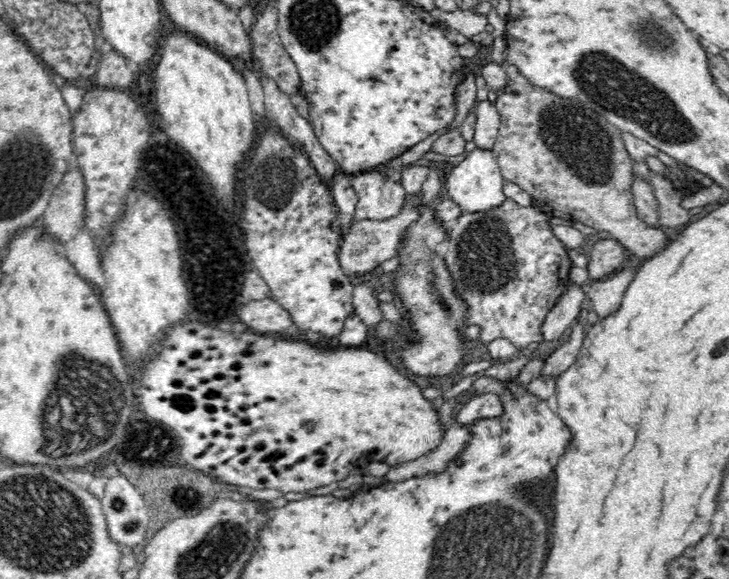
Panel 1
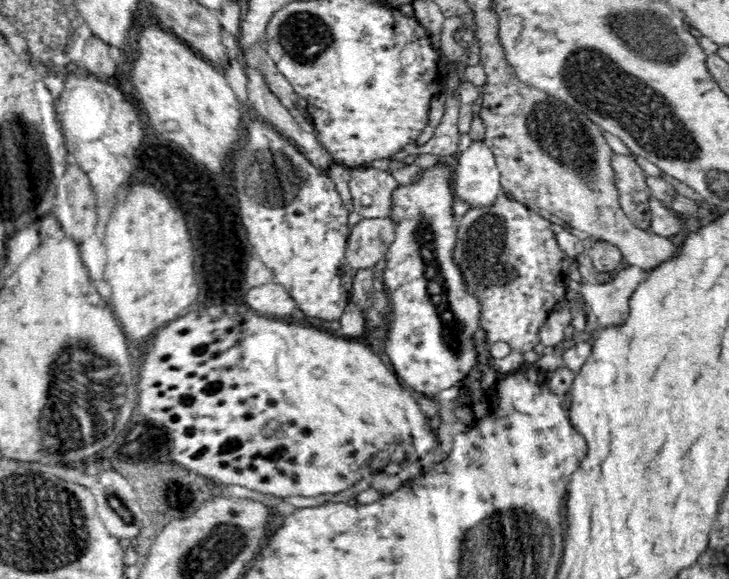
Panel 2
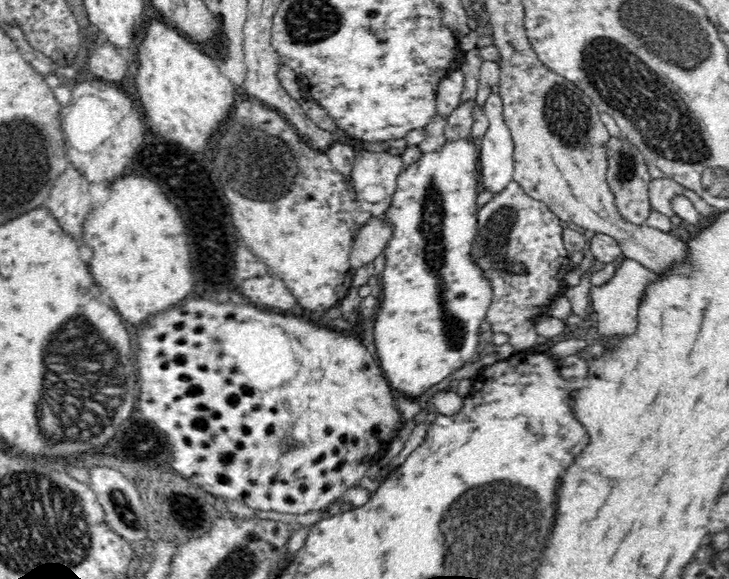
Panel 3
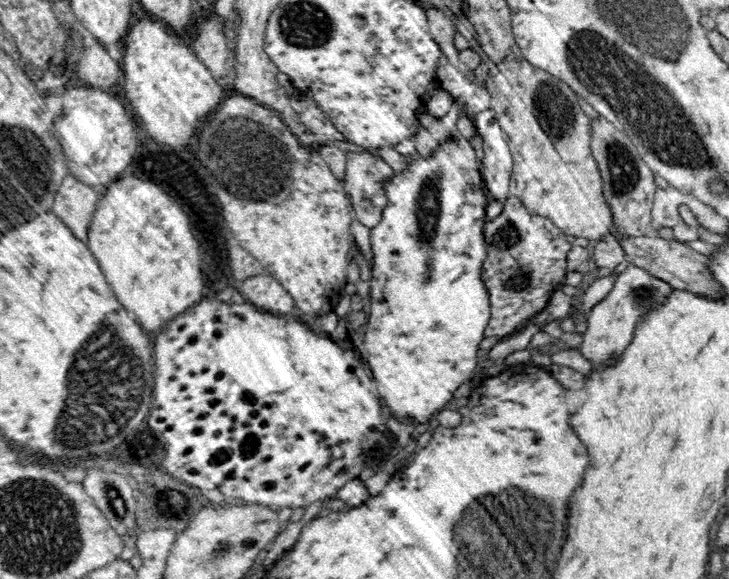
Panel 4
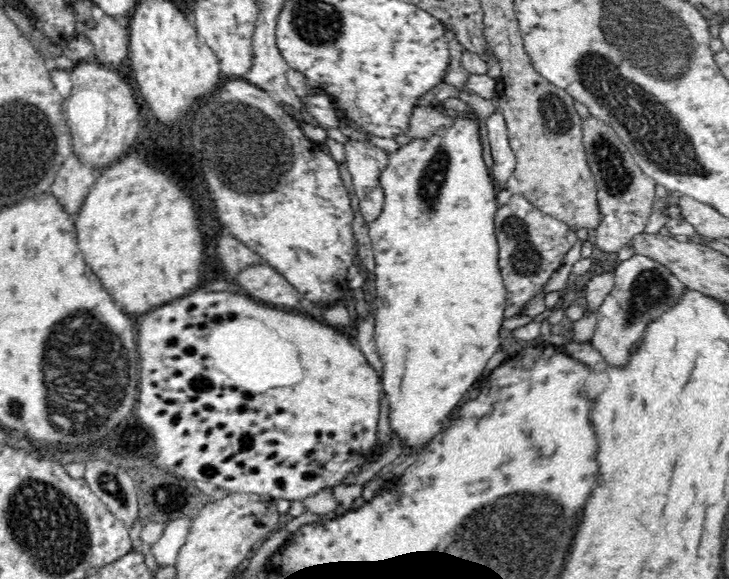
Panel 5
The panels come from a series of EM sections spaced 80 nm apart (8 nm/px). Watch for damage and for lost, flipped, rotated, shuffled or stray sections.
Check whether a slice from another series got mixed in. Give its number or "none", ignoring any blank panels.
none

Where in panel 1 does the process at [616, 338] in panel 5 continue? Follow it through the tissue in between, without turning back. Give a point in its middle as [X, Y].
[606, 297]

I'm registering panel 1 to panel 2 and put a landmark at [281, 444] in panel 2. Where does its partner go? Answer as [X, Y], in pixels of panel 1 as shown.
[278, 448]

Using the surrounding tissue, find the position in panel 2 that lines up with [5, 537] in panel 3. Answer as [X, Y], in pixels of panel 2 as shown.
[4, 532]

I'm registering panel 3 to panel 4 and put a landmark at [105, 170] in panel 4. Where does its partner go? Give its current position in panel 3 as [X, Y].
[108, 160]

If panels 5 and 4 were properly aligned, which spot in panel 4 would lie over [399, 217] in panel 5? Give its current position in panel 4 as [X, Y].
[396, 226]

